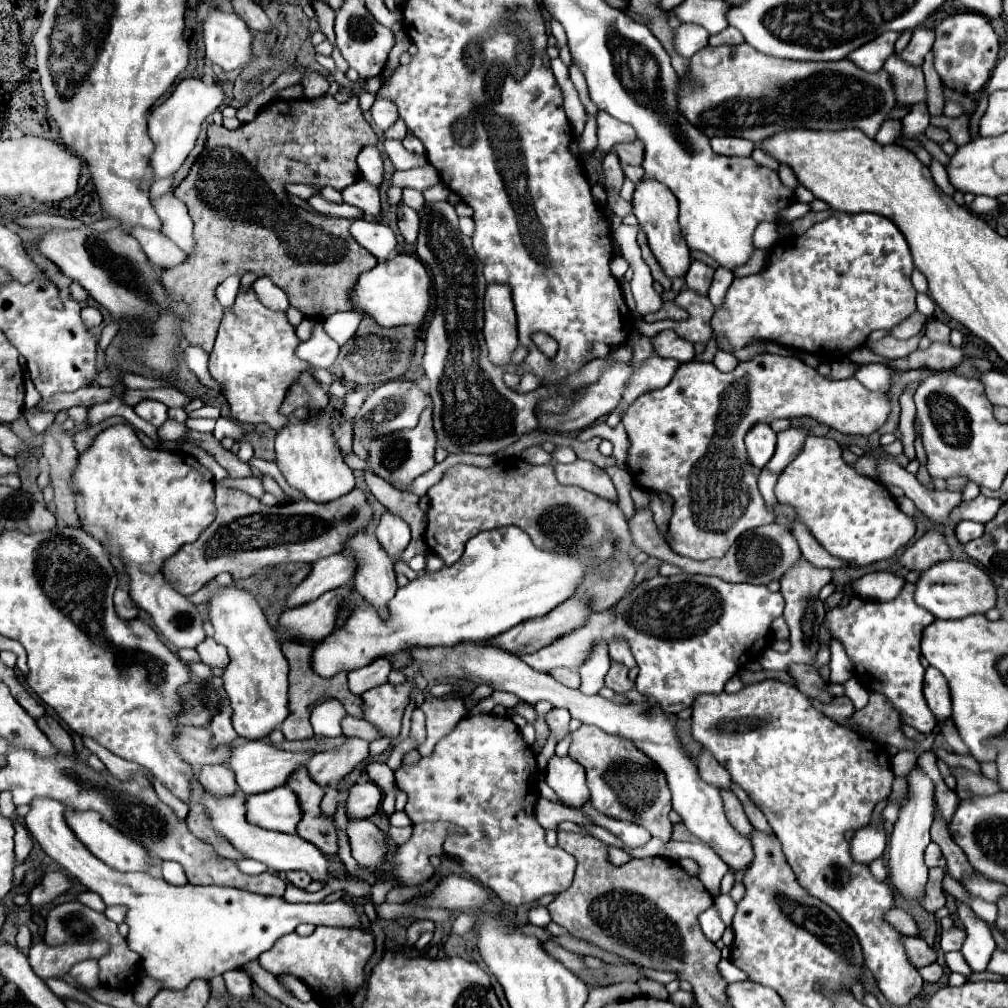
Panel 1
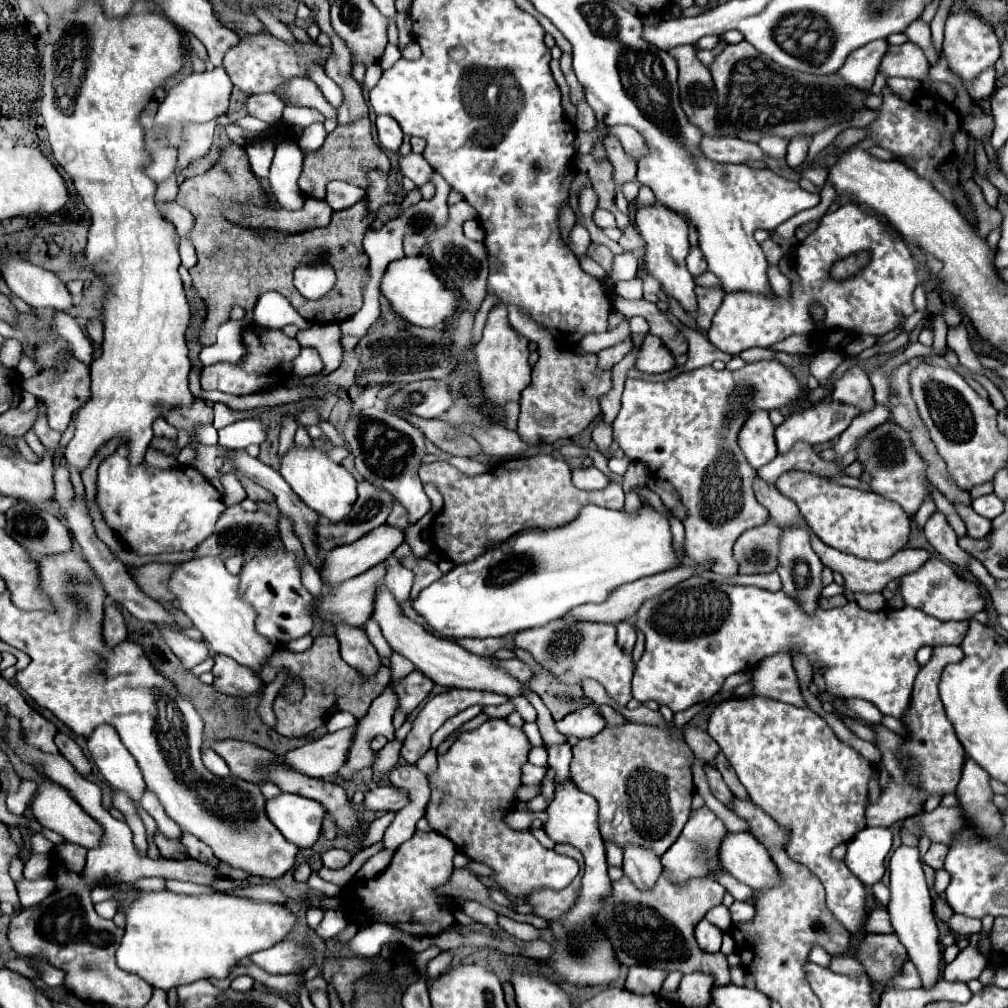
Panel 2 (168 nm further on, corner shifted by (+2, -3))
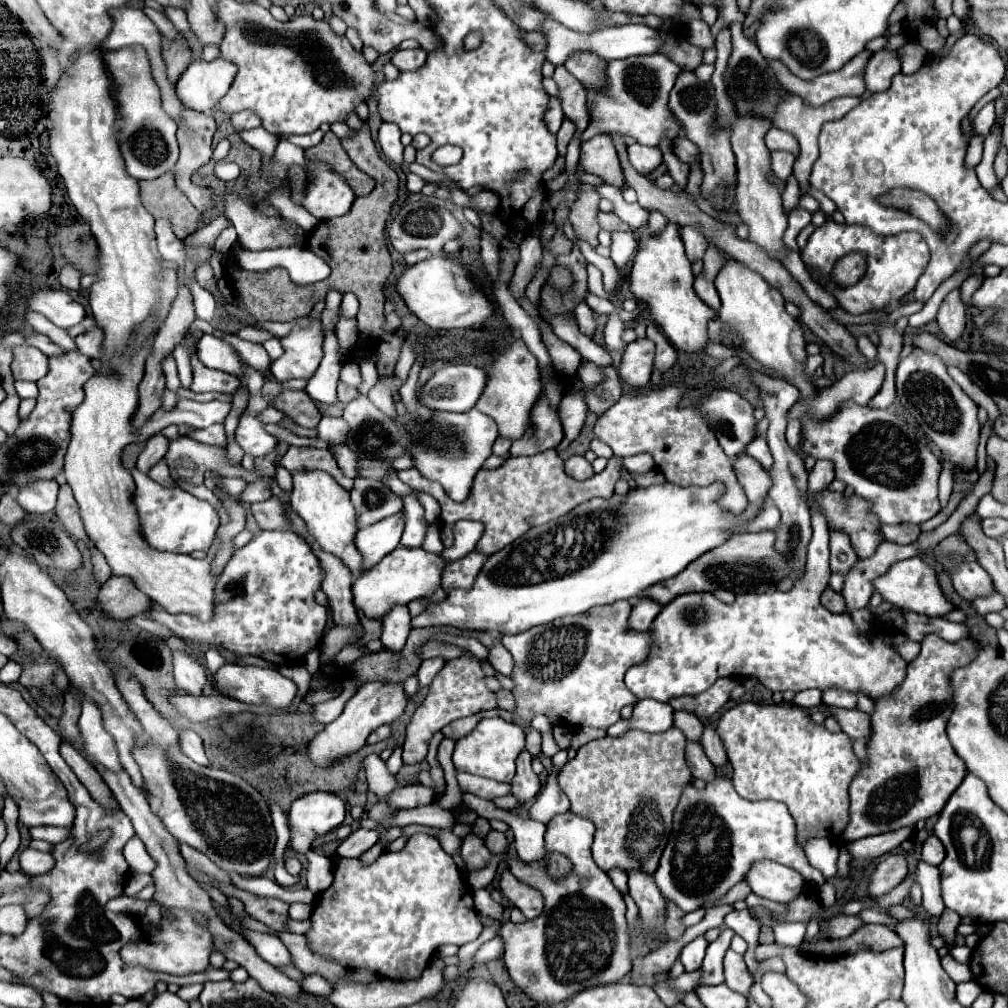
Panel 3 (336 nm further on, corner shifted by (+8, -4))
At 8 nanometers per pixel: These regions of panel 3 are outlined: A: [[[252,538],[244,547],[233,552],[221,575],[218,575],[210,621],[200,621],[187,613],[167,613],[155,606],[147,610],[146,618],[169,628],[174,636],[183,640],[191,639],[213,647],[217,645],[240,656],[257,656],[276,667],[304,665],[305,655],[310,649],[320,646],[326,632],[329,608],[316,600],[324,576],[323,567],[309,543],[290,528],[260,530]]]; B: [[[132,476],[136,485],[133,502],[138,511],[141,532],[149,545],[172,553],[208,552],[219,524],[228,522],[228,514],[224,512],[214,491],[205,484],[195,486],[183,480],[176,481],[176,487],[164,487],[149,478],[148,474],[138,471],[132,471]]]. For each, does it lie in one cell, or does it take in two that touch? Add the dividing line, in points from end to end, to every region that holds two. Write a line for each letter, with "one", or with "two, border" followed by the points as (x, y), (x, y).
A: one
B: two, border (176, 486), (178, 485), (195, 496), (205, 499), (217, 511), (221, 522)

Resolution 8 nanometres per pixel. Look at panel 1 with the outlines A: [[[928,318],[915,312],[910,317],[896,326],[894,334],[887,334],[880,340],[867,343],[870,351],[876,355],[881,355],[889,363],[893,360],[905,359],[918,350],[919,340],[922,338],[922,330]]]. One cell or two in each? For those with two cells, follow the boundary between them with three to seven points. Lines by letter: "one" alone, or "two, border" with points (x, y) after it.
A: two, border (894, 333), (900, 339), (906, 339), (914, 334), (921, 333)

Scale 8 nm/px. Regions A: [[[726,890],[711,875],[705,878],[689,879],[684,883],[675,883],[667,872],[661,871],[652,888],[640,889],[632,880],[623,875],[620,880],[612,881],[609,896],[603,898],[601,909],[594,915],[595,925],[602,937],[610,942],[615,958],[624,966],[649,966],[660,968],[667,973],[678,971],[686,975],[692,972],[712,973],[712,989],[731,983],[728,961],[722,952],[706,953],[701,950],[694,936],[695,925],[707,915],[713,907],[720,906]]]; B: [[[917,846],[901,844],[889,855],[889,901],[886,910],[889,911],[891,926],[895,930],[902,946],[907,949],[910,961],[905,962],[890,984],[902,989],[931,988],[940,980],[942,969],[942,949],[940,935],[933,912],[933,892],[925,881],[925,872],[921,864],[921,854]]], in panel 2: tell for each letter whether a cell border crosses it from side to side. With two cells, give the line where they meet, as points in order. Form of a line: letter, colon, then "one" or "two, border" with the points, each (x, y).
A: one
B: two, border (909, 961), (918, 971), (922, 986)

